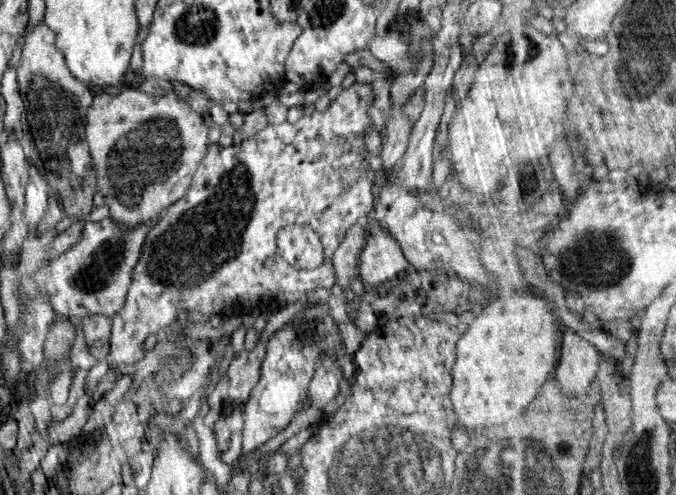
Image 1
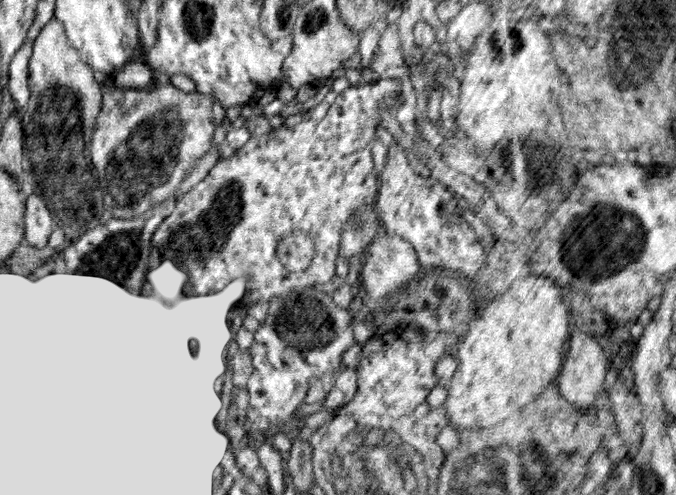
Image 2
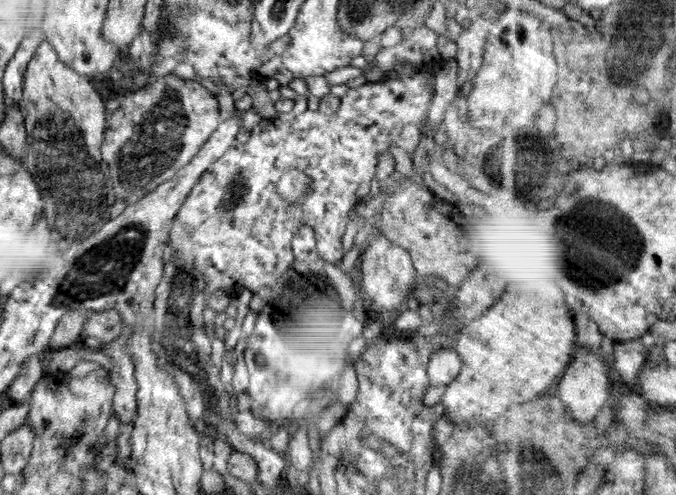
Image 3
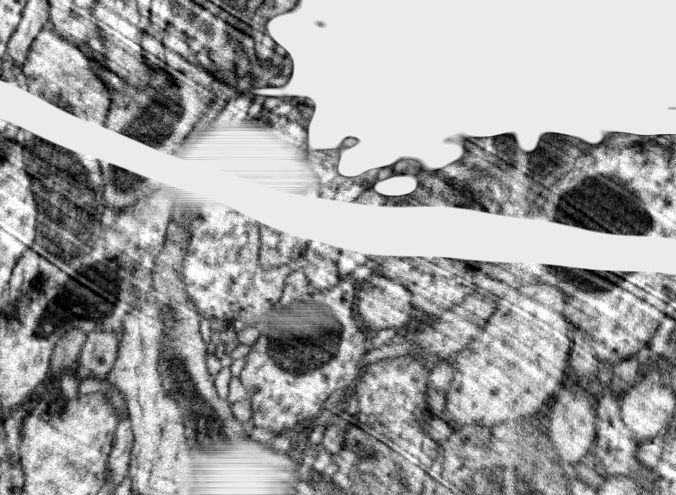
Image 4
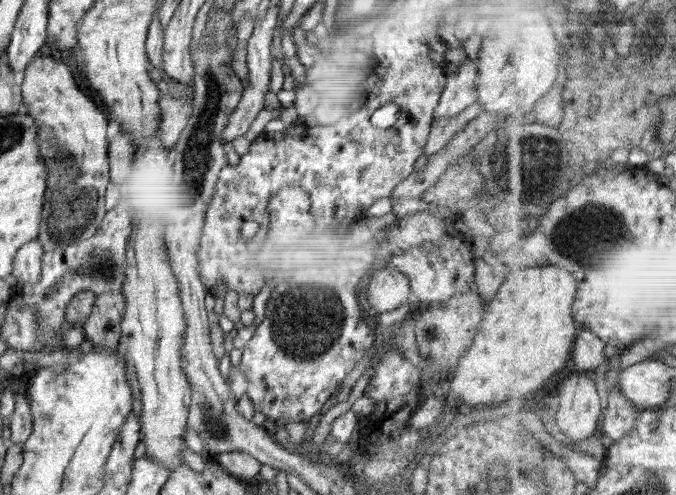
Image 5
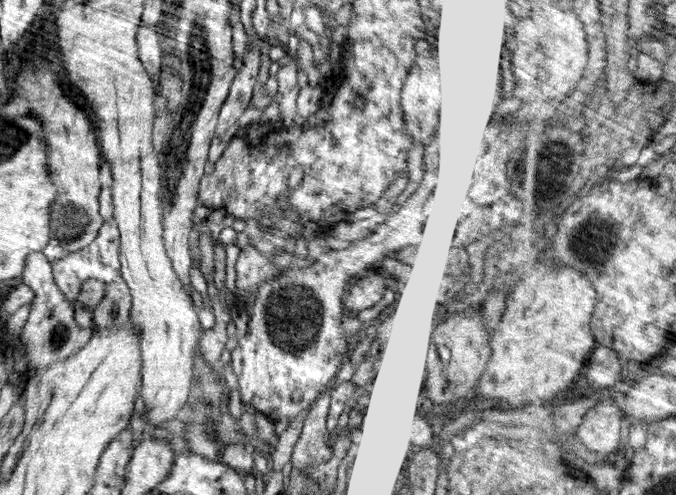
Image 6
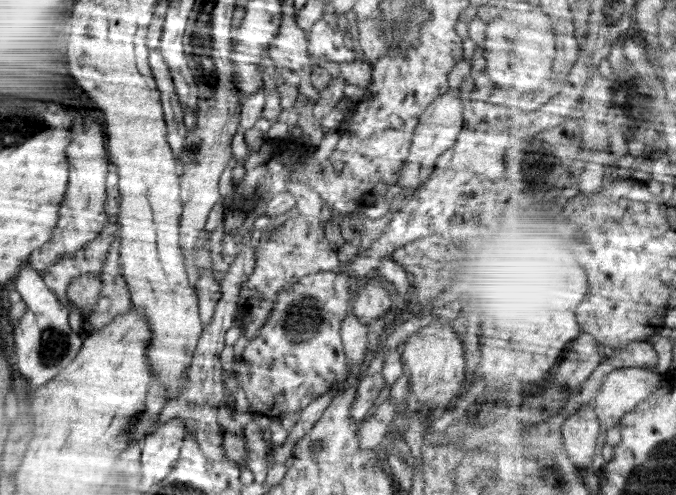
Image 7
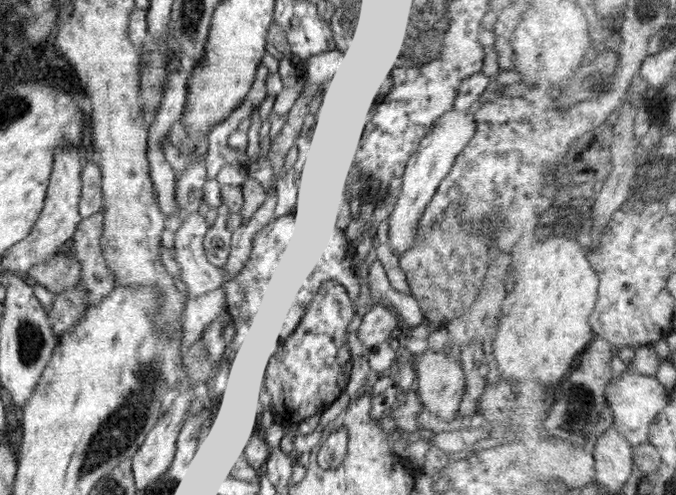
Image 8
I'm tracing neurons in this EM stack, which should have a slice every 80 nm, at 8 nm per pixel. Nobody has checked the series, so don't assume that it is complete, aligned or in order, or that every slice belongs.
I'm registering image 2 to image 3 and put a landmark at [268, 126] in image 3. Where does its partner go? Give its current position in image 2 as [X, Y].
[264, 142]

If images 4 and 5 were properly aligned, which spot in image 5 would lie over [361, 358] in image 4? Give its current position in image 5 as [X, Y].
[364, 346]

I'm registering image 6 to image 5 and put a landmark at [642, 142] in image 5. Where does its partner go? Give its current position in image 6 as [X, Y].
[654, 144]

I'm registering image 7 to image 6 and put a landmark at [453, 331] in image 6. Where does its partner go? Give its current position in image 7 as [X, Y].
[436, 328]

